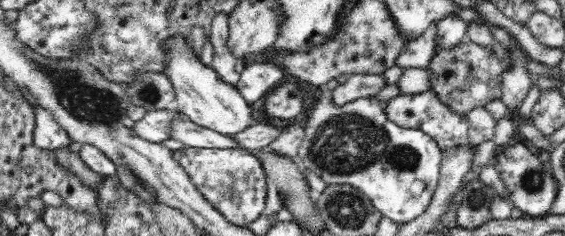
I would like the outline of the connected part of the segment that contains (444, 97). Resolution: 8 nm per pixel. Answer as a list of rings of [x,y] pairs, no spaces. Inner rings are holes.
[[[468,41],[452,49],[439,48],[429,60],[429,88],[437,98],[455,114],[466,116],[473,108],[485,108],[489,102],[502,97],[501,73],[504,72],[501,60],[485,47]]]

